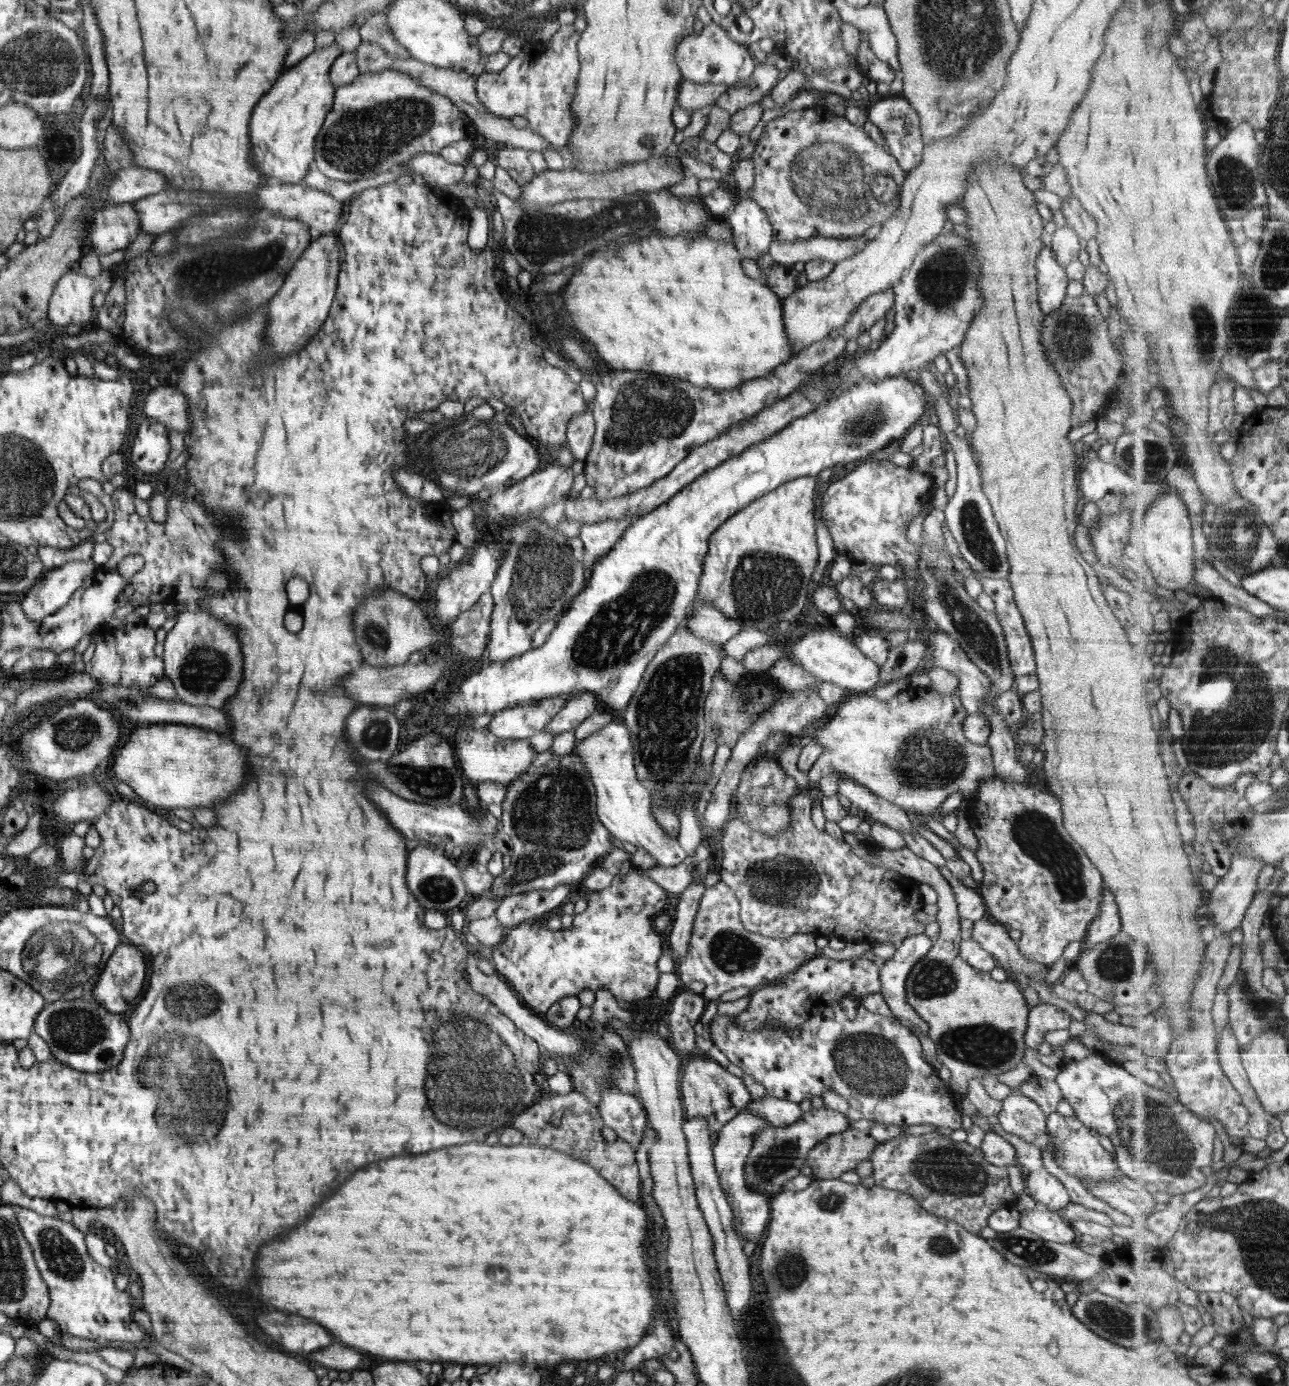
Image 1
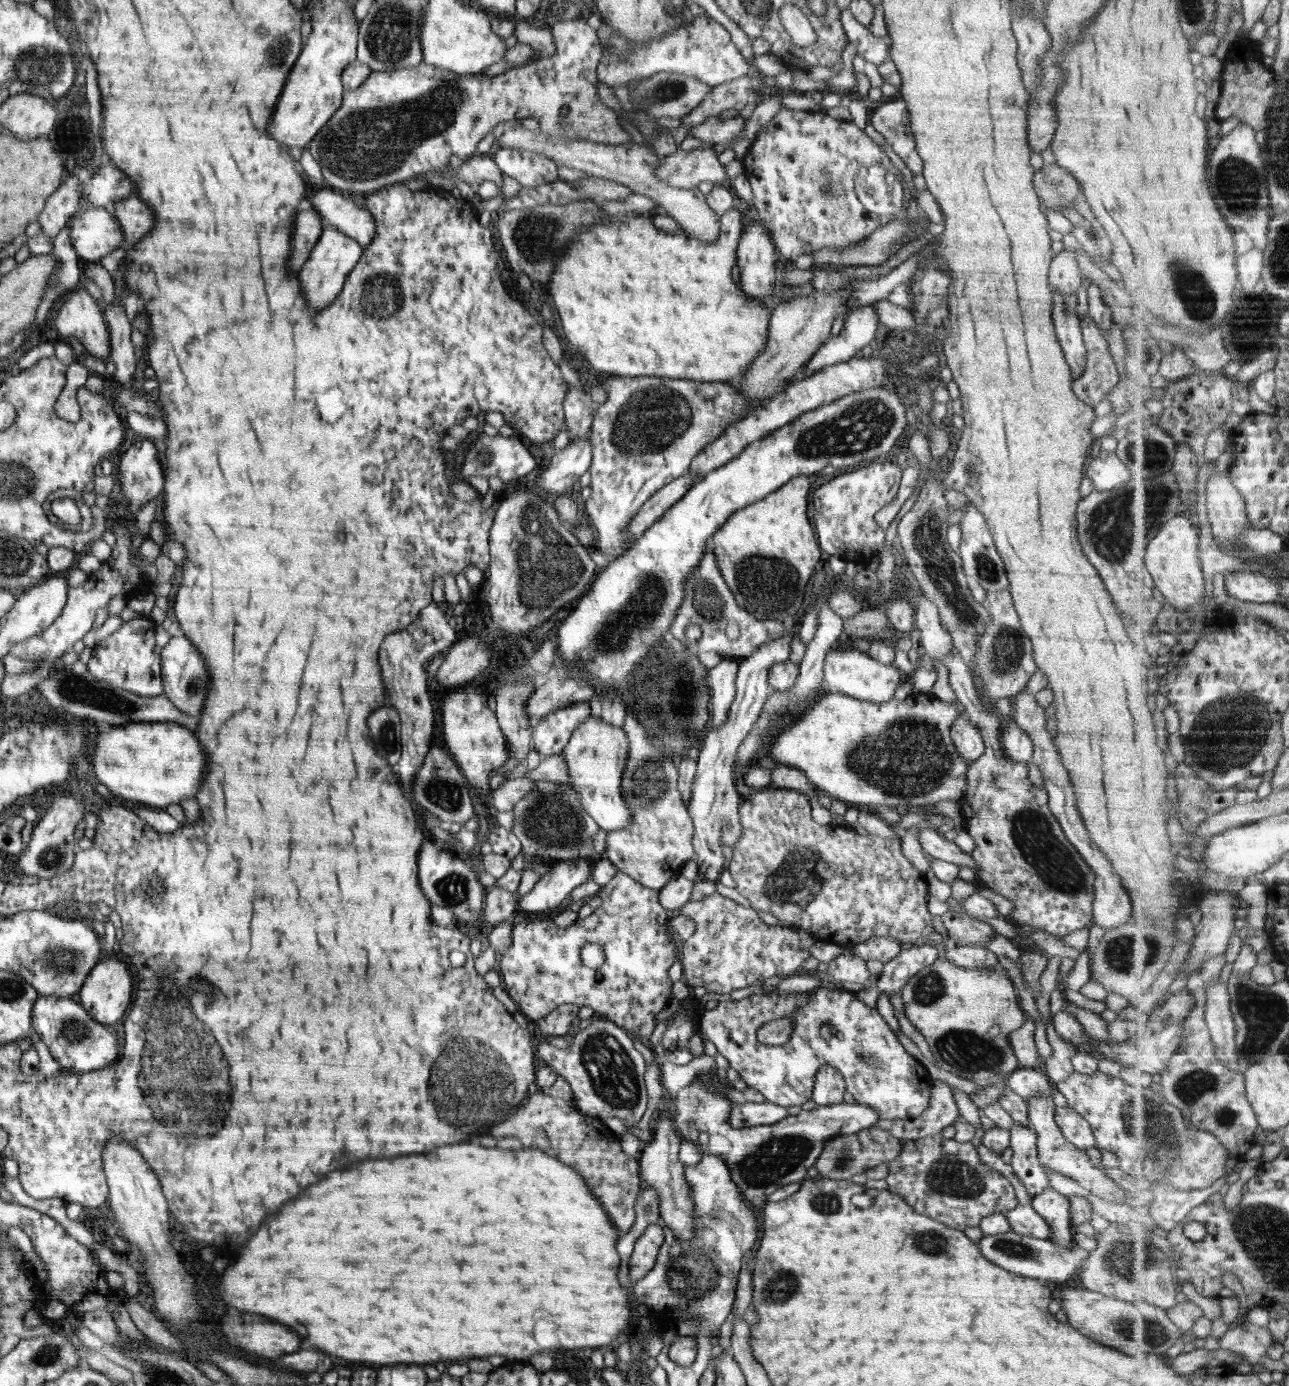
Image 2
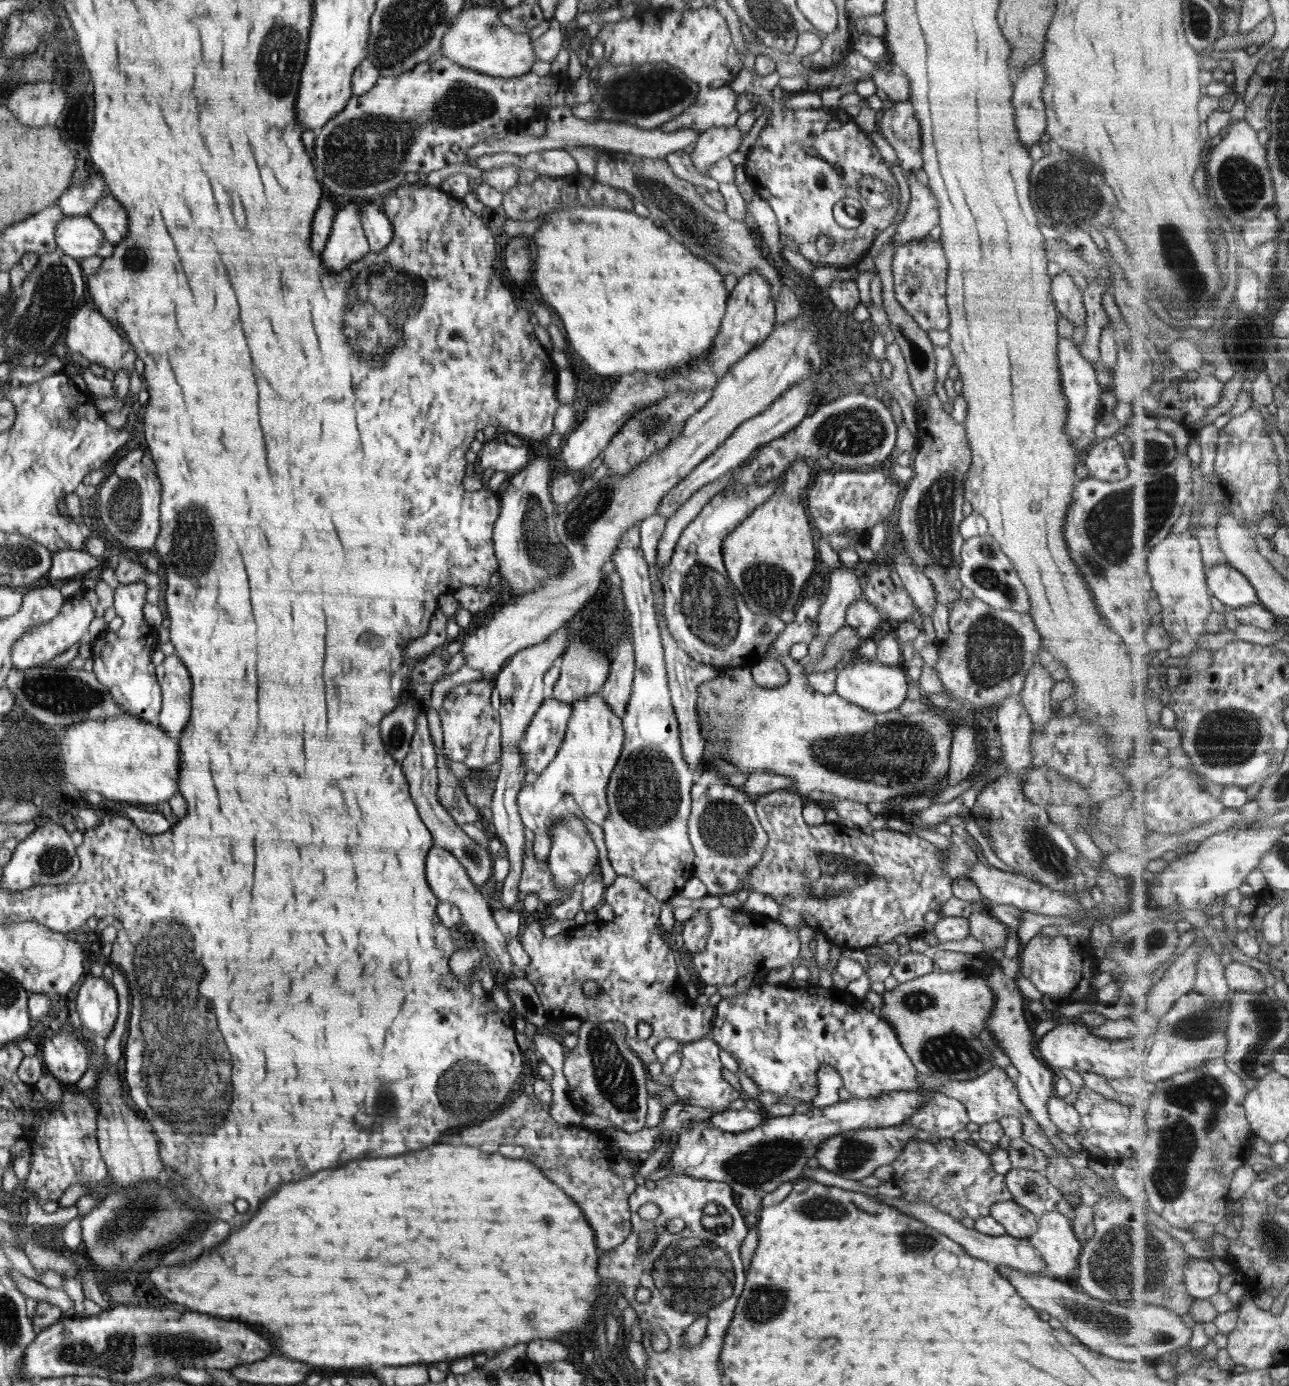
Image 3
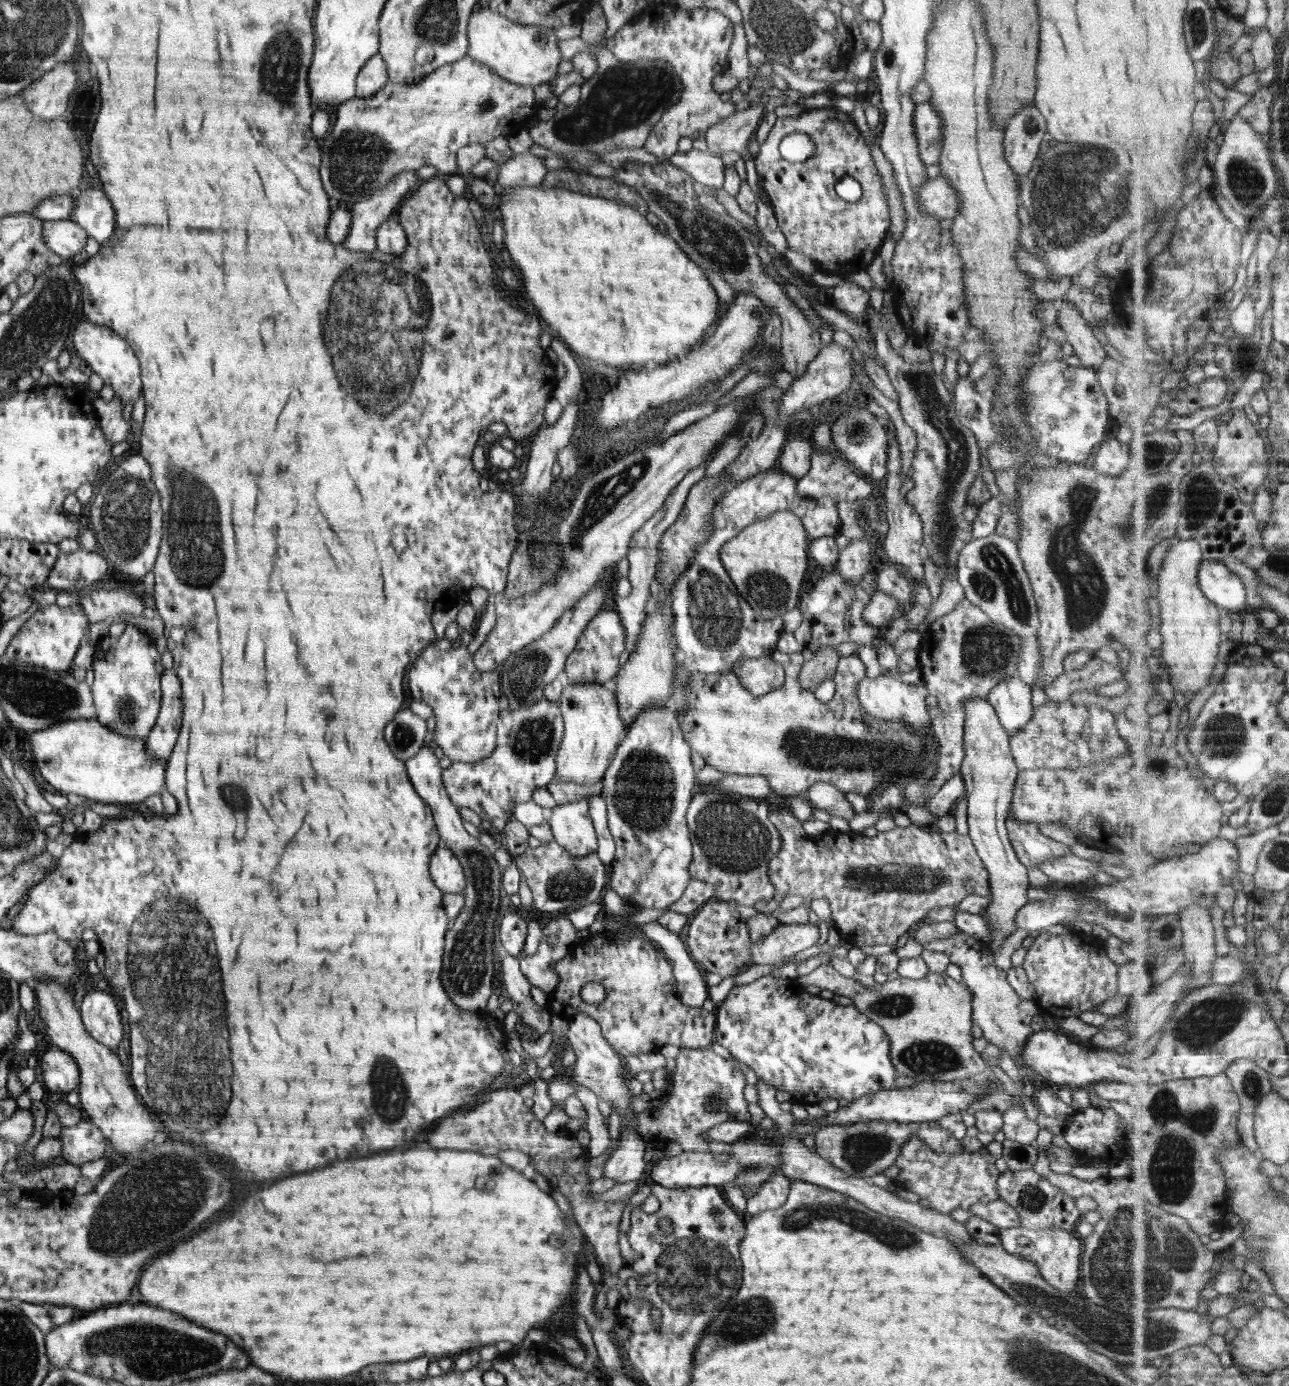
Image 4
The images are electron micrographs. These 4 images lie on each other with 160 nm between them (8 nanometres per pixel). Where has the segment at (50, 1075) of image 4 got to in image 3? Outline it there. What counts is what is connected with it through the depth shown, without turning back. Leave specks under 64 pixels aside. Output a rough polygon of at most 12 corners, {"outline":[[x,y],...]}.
{"outline":[[62,1026],[42,1050],[46,1072],[74,1086],[91,1064],[88,1044]]}

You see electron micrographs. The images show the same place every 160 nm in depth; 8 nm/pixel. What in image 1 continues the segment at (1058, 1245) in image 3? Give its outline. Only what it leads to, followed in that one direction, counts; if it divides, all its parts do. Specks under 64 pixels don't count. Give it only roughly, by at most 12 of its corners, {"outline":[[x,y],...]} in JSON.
{"outline":[[1046,1169],[1025,1173],[1039,1207],[1060,1213],[1070,1202],[1064,1184]]}

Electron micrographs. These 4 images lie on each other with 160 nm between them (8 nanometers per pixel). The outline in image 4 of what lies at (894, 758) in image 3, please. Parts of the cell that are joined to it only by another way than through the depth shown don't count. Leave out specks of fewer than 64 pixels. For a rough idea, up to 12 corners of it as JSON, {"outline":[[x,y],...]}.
{"outline":[[802,652],[781,688],[689,671],[684,738],[705,764],[802,797],[817,782],[868,798],[934,740],[864,723],[857,654],[823,703]]}

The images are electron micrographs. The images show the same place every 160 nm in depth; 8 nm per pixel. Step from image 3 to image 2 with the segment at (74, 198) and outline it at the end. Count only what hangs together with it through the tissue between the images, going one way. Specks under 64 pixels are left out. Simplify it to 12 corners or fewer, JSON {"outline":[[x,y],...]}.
{"outline":[[112,164],[82,177],[81,199],[114,213],[136,185]]}

